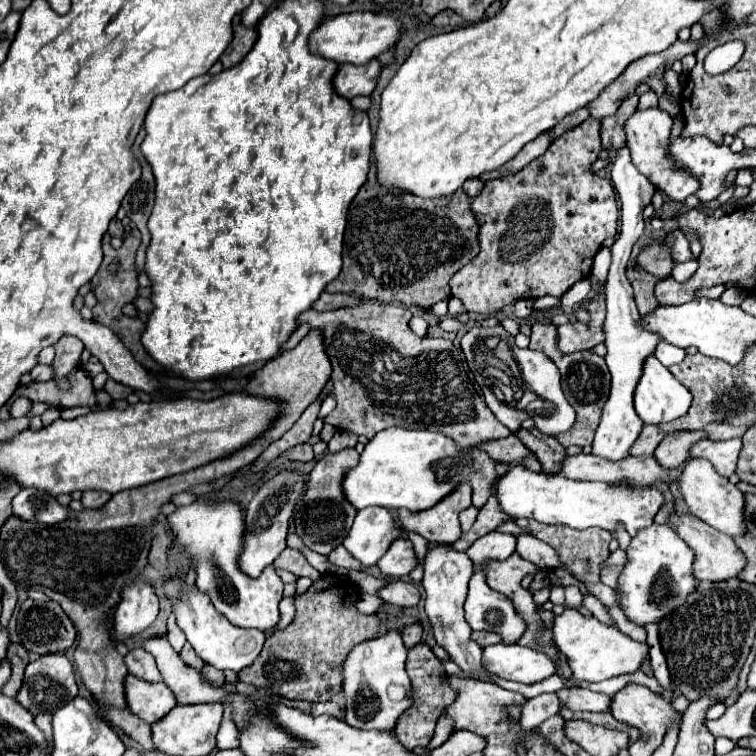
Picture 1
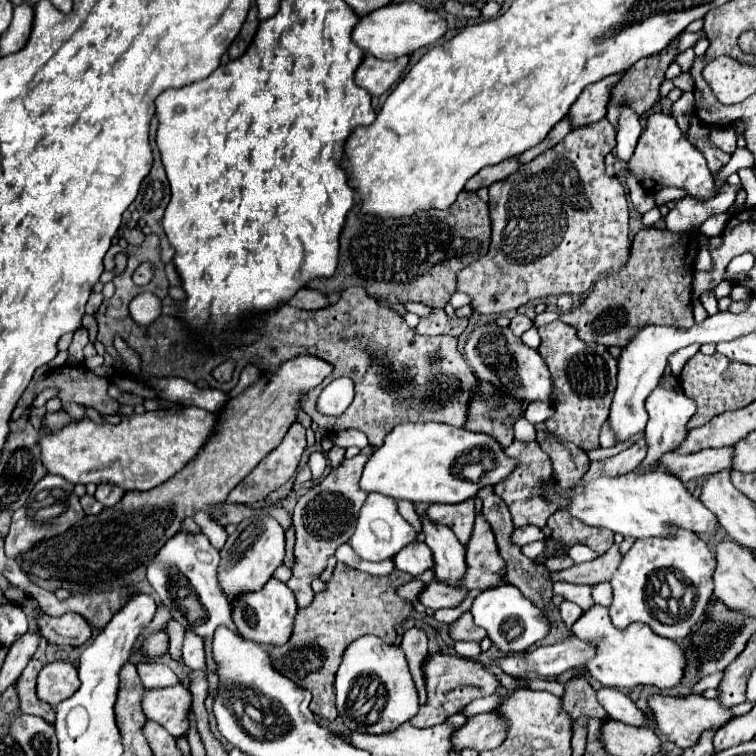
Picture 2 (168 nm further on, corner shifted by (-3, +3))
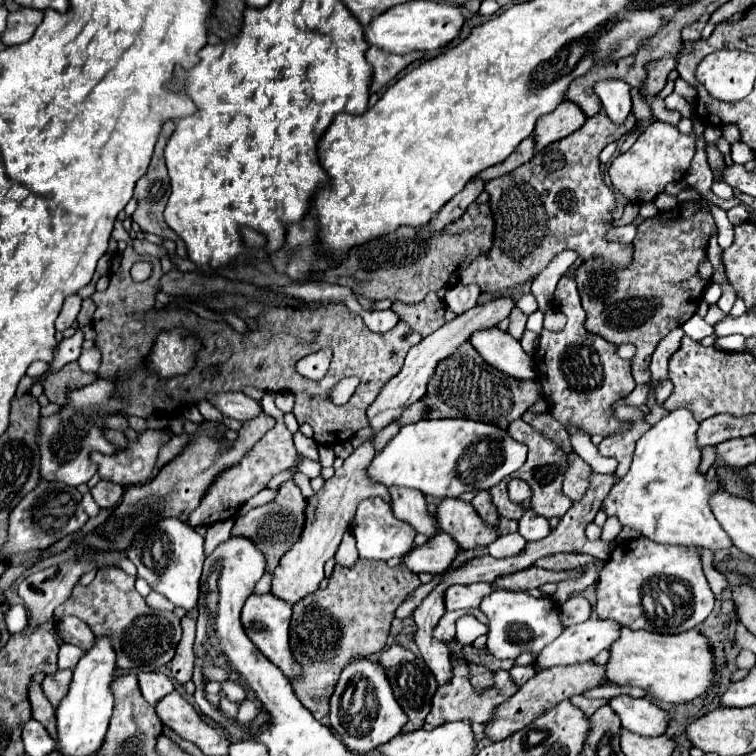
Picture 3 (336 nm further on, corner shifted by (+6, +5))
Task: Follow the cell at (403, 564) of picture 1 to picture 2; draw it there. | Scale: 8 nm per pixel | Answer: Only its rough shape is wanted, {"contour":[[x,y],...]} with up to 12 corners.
{"contour":[[411,542],[393,556],[395,568],[417,576],[431,568],[431,550]]}

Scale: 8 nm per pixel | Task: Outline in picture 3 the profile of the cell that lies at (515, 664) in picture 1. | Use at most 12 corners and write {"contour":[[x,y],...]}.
{"contour":[[616,620],[564,628],[538,656],[538,668],[592,660],[620,636]]}

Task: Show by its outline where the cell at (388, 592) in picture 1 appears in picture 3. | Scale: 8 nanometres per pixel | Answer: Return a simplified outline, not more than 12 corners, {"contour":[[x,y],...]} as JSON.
{"contour":[[486,582],[450,586],[446,610],[480,608],[494,588]]}

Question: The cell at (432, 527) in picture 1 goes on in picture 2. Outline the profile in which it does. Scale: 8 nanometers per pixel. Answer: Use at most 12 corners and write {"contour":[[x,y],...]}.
{"contour":[[473,498],[453,506],[429,506],[431,522],[449,526],[467,544],[473,530]]}

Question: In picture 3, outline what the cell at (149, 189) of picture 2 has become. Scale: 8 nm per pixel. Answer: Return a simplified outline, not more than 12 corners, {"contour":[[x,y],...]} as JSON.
{"contour":[[166,122],[148,172],[136,182],[134,220],[144,232],[170,238],[186,258],[184,242],[164,222],[170,178],[164,146],[174,132]]}

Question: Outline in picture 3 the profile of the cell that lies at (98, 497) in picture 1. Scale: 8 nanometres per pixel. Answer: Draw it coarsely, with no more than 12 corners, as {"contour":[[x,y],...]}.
{"contour":[[100,480],[90,494],[100,508],[112,508],[124,494],[120,484]]}

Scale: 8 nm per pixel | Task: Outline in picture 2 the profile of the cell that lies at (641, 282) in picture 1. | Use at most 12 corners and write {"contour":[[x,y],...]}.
{"contour":[[643,228],[559,320],[587,344],[691,328],[697,232]]}

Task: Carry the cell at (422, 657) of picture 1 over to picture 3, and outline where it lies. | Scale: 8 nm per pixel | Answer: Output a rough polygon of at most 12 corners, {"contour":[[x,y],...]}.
{"contour":[[468,662],[436,690],[424,728],[456,720],[488,724],[518,692],[510,672],[494,674],[492,690],[476,694]]}

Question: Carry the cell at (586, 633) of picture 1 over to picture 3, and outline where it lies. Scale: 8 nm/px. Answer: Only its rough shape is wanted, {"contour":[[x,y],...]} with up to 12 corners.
{"contour":[[622,628],[606,664],[616,686],[686,704],[718,682],[698,628]]}

